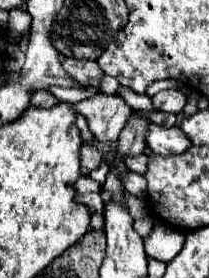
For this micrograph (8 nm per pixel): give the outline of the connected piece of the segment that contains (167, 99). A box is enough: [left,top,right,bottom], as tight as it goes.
[152,89,186,113]

